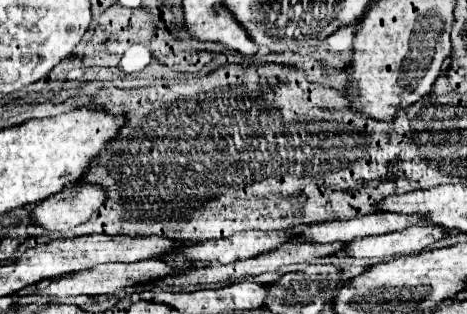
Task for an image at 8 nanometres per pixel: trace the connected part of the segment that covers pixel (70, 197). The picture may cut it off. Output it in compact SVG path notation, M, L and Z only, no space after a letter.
M72 183L68 185L64 191L56 193L54 197L48 197L46 201L36 203L36 207L32 209L32 217L34 217L34 225L42 227L48 233L62 233L68 231L80 223L86 223L90 219L90 215L106 201L104 197L106 193L98 187L98 185L82 185L82 183Z

